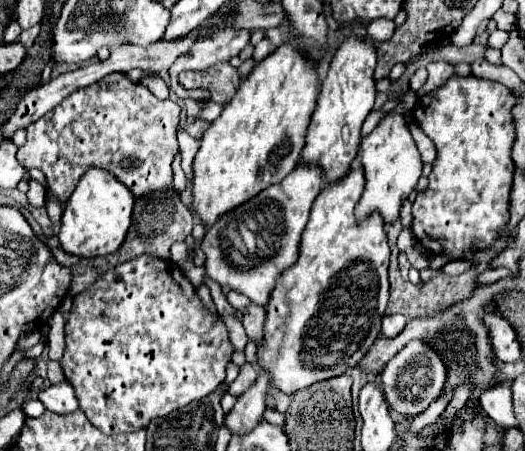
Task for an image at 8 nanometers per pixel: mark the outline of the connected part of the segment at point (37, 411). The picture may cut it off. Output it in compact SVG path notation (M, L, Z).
M27 398L23 402L21 410L25 412L25 416L41 416L45 412L45 406L39 400L35 400L35 398Z

